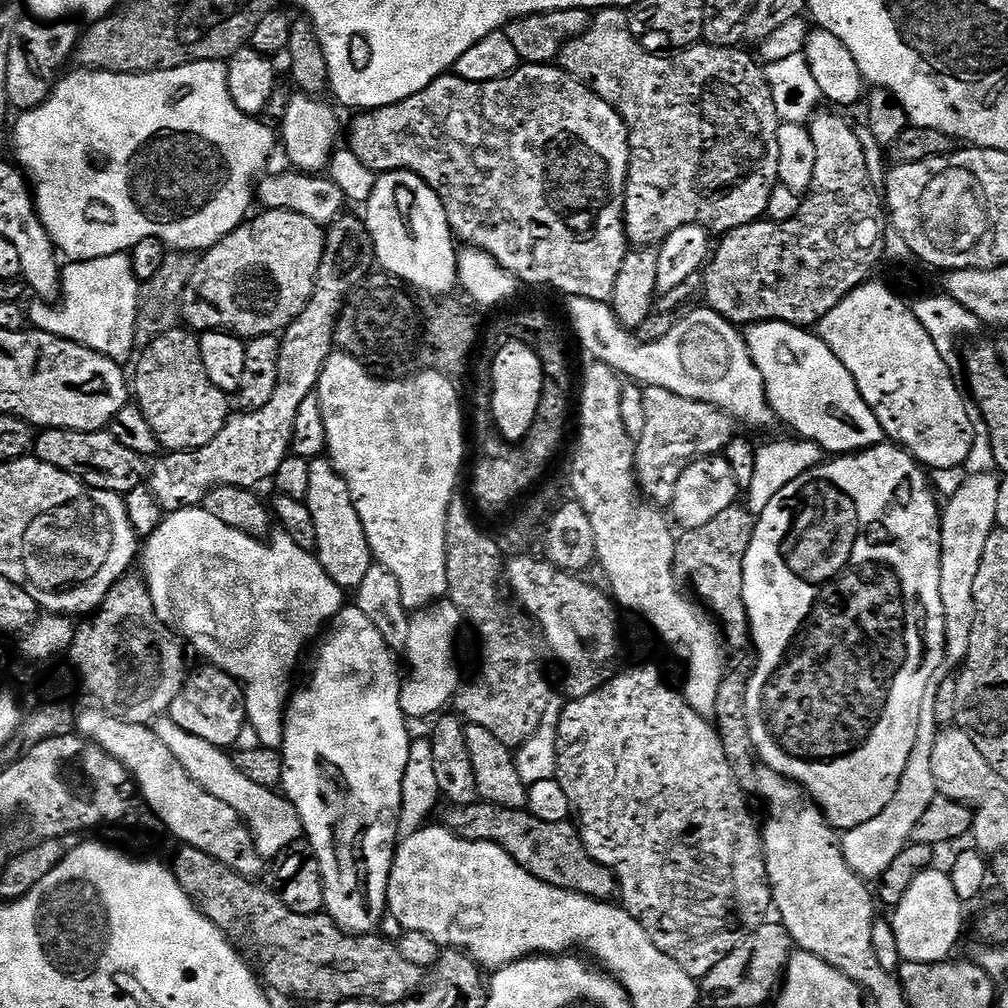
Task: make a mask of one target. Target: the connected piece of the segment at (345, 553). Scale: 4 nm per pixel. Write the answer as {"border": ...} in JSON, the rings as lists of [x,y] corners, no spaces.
{"border":[[[327,458],[309,460],[310,490],[306,490],[306,503],[310,510],[310,518],[314,518],[314,534],[316,535],[315,557],[322,570],[339,588],[354,590],[362,586],[362,578],[366,578],[366,570],[374,563],[372,551],[366,542],[366,532],[362,530],[362,520],[358,518],[358,510],[354,510],[354,502],[350,498],[350,486],[334,470],[332,461]]]}

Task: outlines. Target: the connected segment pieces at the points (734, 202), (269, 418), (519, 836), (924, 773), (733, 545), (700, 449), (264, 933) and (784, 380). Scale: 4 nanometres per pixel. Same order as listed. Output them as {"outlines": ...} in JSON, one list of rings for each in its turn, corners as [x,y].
{"outlines":[[[[602,8],[591,17],[588,29],[583,36],[574,38],[561,50],[558,57],[559,67],[569,72],[575,80],[583,84],[598,98],[610,102],[616,108],[616,113],[624,119],[628,127],[628,145],[632,157],[628,159],[628,179],[630,181],[624,193],[624,233],[628,236],[628,243],[632,246],[659,245],[670,233],[678,230],[678,226],[687,224],[700,224],[707,228],[709,233],[727,234],[735,228],[747,224],[757,223],[767,210],[771,192],[775,190],[780,179],[778,174],[778,130],[781,118],[778,110],[774,110],[774,98],[770,94],[770,86],[764,77],[764,69],[748,52],[743,52],[743,47],[719,48],[713,44],[693,44],[690,48],[677,51],[675,55],[657,54],[648,52],[636,41],[634,34],[630,34],[628,14],[623,8]]],[[[341,215],[340,219],[327,225],[324,253],[310,302],[280,336],[278,386],[274,386],[270,402],[261,408],[240,410],[237,416],[236,413],[229,415],[218,438],[196,452],[168,452],[165,460],[157,459],[157,464],[151,465],[146,483],[165,513],[203,505],[206,494],[222,484],[255,489],[263,480],[271,481],[278,466],[282,466],[289,456],[294,418],[298,418],[302,401],[315,393],[322,366],[334,351],[336,321],[340,319],[349,296],[373,275],[377,263],[367,224],[359,215],[348,215]]],[[[477,802],[472,805],[448,806],[444,812],[443,827],[470,842],[497,844],[534,878],[586,898],[612,902],[617,899],[616,876],[602,862],[598,862],[585,848],[579,827],[571,819],[542,822],[527,810],[503,808],[497,804]]],[[[925,702],[918,714],[918,734],[914,734],[914,750],[910,750],[910,762],[906,762],[906,770],[902,770],[902,778],[898,782],[898,790],[894,790],[894,798],[886,802],[886,810],[870,822],[862,822],[858,826],[847,829],[840,841],[840,849],[850,866],[865,881],[875,882],[880,875],[902,854],[902,850],[912,839],[914,826],[926,814],[930,802],[938,795],[933,773],[933,751],[935,740],[938,738],[942,727],[935,718],[934,704]]],[[[733,506],[722,510],[718,518],[710,518],[706,526],[698,526],[683,533],[676,542],[676,570],[696,587],[695,595],[702,601],[703,607],[718,621],[727,639],[740,640],[749,635],[748,611],[744,601],[744,555],[750,546],[750,538],[756,529],[756,520],[741,506]]],[[[645,387],[644,401],[646,402],[646,430],[642,430],[642,434],[634,444],[636,482],[641,493],[651,503],[657,506],[668,506],[672,503],[678,478],[682,478],[684,469],[694,460],[723,453],[733,437],[737,435],[738,424],[728,413],[715,408],[713,404],[687,400],[678,394],[670,394],[670,390]]],[[[187,846],[179,849],[174,871],[176,881],[182,890],[196,904],[197,910],[214,926],[218,926],[225,936],[237,945],[245,944],[248,948],[260,952],[256,956],[255,967],[258,976],[269,989],[281,992],[284,996],[296,995],[300,1000],[309,1000],[312,1004],[332,1004],[339,1006],[347,1000],[371,1000],[373,1005],[403,1005],[409,996],[420,991],[425,979],[425,969],[410,966],[406,958],[402,958],[399,947],[391,939],[380,934],[349,934],[342,931],[326,914],[303,916],[294,914],[280,901],[279,895],[271,887],[263,888],[255,879],[239,876],[230,866],[218,862],[210,854],[197,848]]],[[[767,320],[764,324],[749,324],[746,328],[748,353],[762,376],[766,398],[776,411],[777,421],[789,424],[797,437],[812,441],[828,454],[851,454],[863,452],[865,448],[874,448],[885,443],[886,437],[874,410],[866,406],[850,370],[838,362],[834,350],[826,346],[815,331],[795,324],[783,324],[777,320]]]]}

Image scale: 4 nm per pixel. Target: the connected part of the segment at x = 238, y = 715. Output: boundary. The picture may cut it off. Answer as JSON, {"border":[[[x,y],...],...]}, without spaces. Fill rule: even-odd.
{"border":[[[208,670],[200,672],[196,677],[185,679],[184,688],[174,698],[170,709],[170,719],[186,734],[194,734],[194,738],[206,738],[214,746],[225,750],[231,749],[238,742],[238,734],[246,723],[244,710],[244,689],[227,672]]]}

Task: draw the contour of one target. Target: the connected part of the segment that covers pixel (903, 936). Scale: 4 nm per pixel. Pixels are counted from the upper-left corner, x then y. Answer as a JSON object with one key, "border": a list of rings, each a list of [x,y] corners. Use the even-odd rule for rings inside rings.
{"border":[[[939,867],[928,868],[918,878],[910,890],[906,890],[902,902],[891,913],[890,923],[894,938],[898,942],[898,954],[901,961],[926,962],[939,964],[951,957],[960,940],[960,931],[964,928],[965,905],[954,888],[954,882],[947,871],[939,872]]]}

